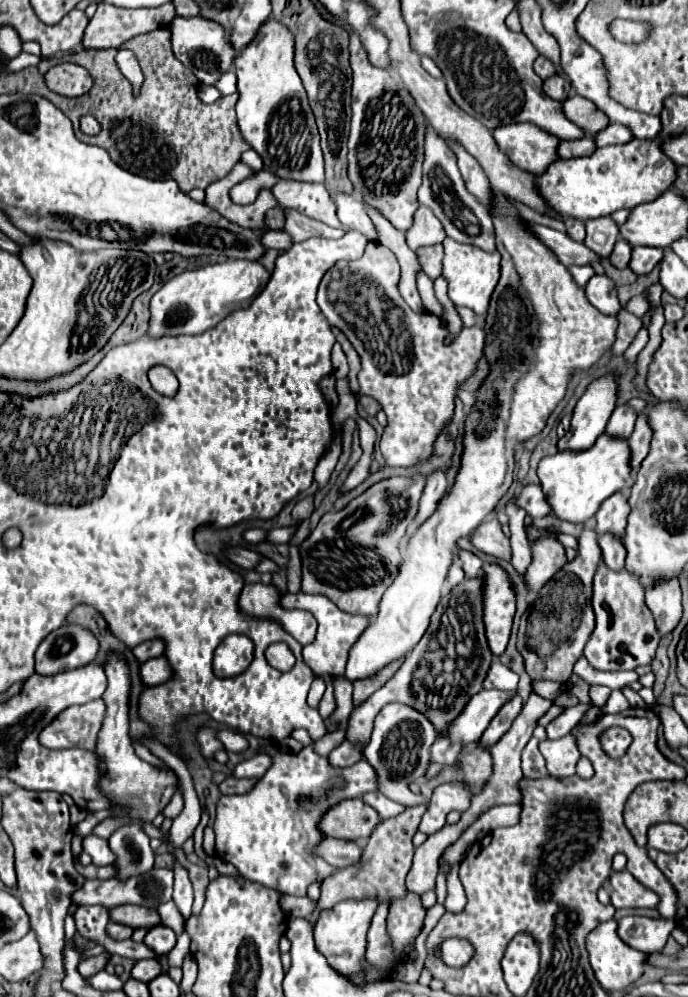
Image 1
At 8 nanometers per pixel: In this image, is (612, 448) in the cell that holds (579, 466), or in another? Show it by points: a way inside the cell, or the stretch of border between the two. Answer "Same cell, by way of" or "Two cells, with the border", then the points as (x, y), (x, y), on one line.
Same cell, by way of (595, 458)

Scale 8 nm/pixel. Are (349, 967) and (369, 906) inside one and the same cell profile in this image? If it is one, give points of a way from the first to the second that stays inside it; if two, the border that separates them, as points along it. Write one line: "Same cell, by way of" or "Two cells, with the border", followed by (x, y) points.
Same cell, by way of (354, 958), (345, 934)

